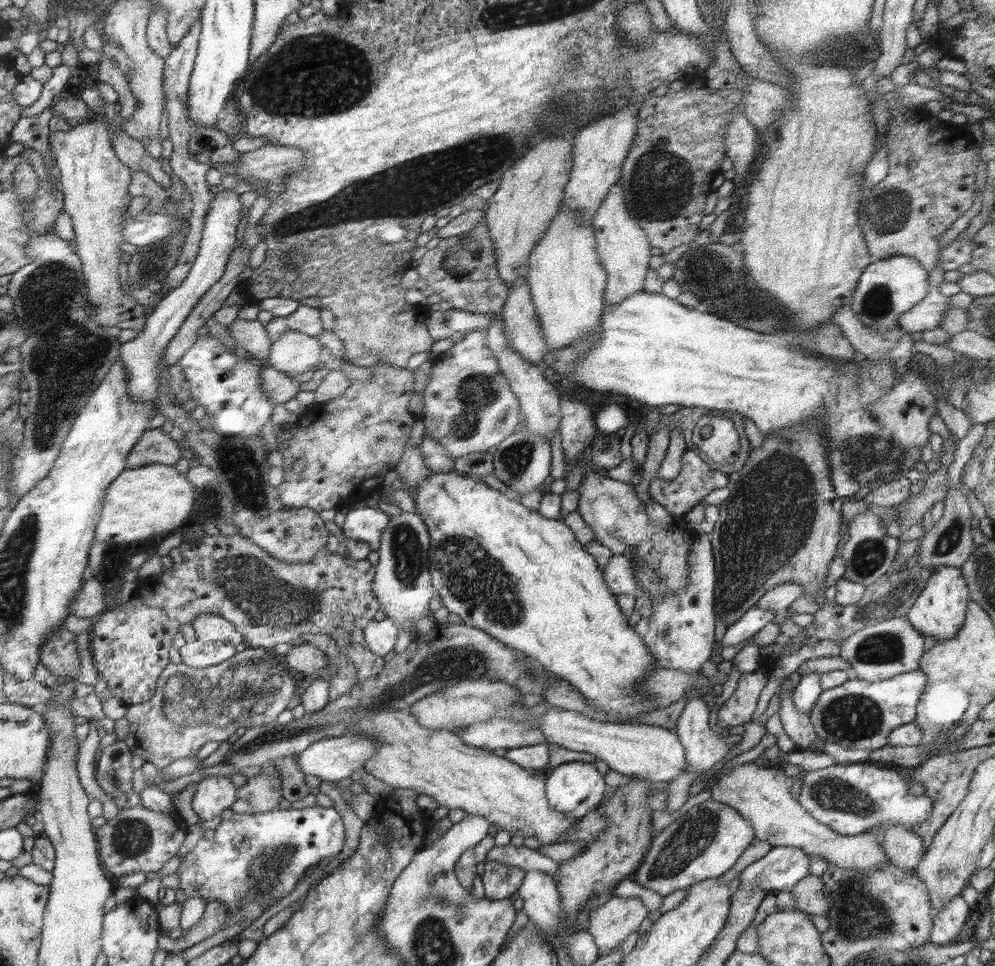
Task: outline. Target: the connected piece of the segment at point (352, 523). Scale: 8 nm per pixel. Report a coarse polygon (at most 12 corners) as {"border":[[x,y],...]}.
{"border":[[364,503],[346,515],[343,534],[378,550],[391,517]]}

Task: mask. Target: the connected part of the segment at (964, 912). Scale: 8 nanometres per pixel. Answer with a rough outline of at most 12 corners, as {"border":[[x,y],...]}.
{"border":[[955,896],[933,922],[930,943],[955,942],[967,921],[969,905]]}

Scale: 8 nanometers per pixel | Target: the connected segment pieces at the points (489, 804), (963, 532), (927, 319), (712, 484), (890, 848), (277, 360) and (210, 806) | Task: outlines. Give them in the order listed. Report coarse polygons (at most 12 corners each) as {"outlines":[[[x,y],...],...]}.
{"outlines":[[[408,710],[344,736],[364,773],[512,835],[562,843],[575,822],[545,780]],[[952,488],[920,538],[918,563],[962,566],[973,554],[968,488]],[[941,259],[930,272],[925,300],[898,317],[906,332],[941,327],[951,306],[940,284],[945,270]],[[686,450],[671,480],[652,479],[649,492],[674,515],[686,515],[729,475],[712,471]],[[902,826],[884,830],[888,862],[914,869],[926,850],[922,838]],[[289,330],[271,344],[268,364],[286,376],[315,369],[319,339]],[[228,776],[197,783],[192,808],[212,820],[236,804]]]}

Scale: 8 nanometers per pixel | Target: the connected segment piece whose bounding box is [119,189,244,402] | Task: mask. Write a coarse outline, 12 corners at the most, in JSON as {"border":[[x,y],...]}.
{"border":[[234,189],[212,197],[198,256],[120,362],[133,401],[154,401],[165,349],[225,275],[243,226]]}

